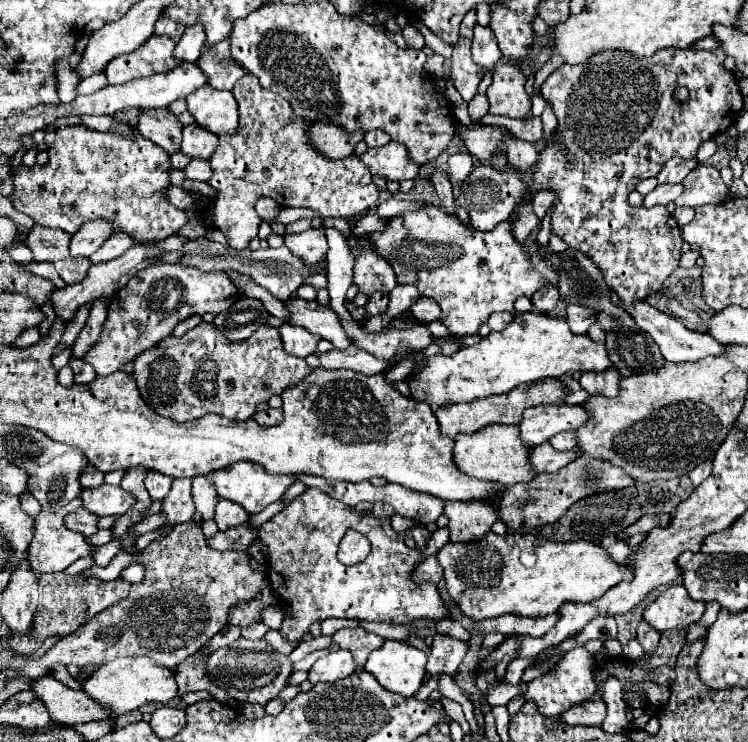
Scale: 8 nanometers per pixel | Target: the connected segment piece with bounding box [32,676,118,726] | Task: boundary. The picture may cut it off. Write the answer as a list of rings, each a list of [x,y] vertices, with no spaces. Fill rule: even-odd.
[[[52,676],[40,678],[36,684],[32,684],[32,690],[44,700],[50,716],[54,722],[64,726],[74,726],[78,722],[94,722],[94,720],[106,720],[116,718],[118,714],[112,708],[102,706],[88,694],[80,690],[72,690],[64,686],[62,682],[54,680]]]

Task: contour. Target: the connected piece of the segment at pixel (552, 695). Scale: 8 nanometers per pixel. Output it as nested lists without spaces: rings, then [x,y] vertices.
[[[574,648],[574,650],[566,652],[564,658],[550,672],[542,674],[540,678],[536,678],[528,684],[526,700],[536,702],[542,716],[556,718],[556,716],[560,716],[560,712],[570,708],[572,704],[580,704],[582,700],[588,700],[588,696],[594,694],[594,690],[596,690],[594,676],[596,676],[594,656],[586,648]]]

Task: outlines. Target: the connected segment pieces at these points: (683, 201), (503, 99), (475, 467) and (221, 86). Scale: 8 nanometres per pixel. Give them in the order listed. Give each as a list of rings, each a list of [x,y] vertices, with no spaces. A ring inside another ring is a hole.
[[[700,164],[692,174],[684,178],[684,192],[676,198],[676,206],[704,206],[720,204],[730,196],[728,186],[722,182],[720,172],[714,166]]]
[[[498,64],[494,68],[492,84],[486,92],[490,100],[490,114],[510,118],[526,118],[532,108],[532,98],[524,90],[524,72],[512,64]]]
[[[498,426],[484,428],[484,432],[476,432],[476,436],[456,436],[454,446],[454,460],[456,466],[474,478],[480,480],[494,480],[504,486],[512,486],[518,482],[530,482],[536,474],[532,472],[530,464],[530,450],[520,440],[520,430],[516,426]]]
[[[230,38],[202,52],[198,66],[206,74],[208,84],[216,90],[232,90],[234,82],[246,72],[238,62],[230,58]]]

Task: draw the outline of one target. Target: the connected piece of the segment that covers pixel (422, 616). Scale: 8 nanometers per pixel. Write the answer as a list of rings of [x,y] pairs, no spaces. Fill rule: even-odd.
[[[308,488],[304,494],[294,498],[282,512],[278,512],[268,522],[264,522],[258,532],[260,542],[266,544],[266,548],[270,548],[270,562],[268,562],[270,584],[276,590],[276,594],[280,594],[282,600],[286,600],[288,606],[292,606],[292,616],[284,618],[284,624],[280,628],[282,636],[288,640],[302,640],[302,636],[308,632],[312,622],[322,622],[326,618],[356,618],[356,620],[392,622],[392,624],[408,624],[414,620],[438,622],[450,618],[450,608],[440,598],[436,584],[432,582],[416,584],[412,580],[414,570],[424,560],[422,550],[426,548],[430,536],[432,534],[422,526],[412,526],[410,530],[396,534],[390,526],[390,518],[360,514],[354,508],[342,504],[340,500],[330,498],[326,492],[318,488]],[[348,530],[358,530],[360,534],[368,536],[372,544],[372,552],[368,554],[368,558],[354,566],[344,566],[336,558],[338,544]]]

